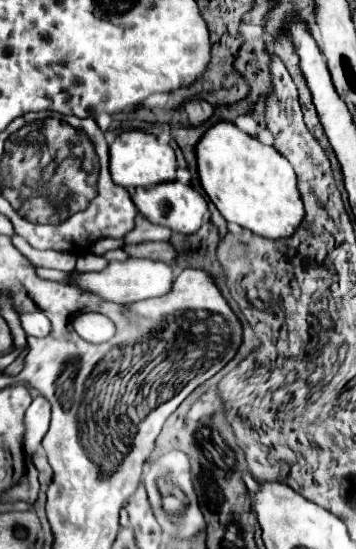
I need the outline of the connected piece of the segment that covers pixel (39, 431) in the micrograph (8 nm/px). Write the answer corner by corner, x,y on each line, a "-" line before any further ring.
36,397
30,403
30,407
26,409
26,415
24,415
24,427
26,427
26,433
24,433
22,445
26,449
26,455
32,457
38,451
38,447
50,427
50,405
48,405
48,401
44,401
44,397

